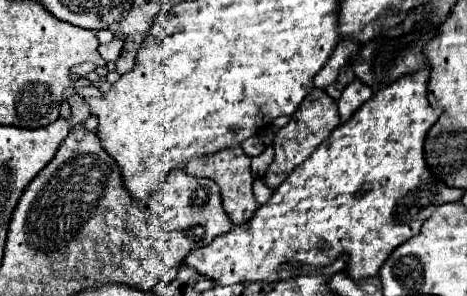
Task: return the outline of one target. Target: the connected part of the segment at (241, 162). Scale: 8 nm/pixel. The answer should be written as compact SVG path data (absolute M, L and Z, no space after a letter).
M235 146L235 148L227 148L227 152L217 152L215 156L203 156L203 158L195 158L187 164L185 172L189 176L201 176L201 178L209 178L213 180L219 190L221 190L221 200L223 200L223 208L227 212L227 216L231 218L233 226L239 226L239 224L245 224L253 218L255 210L259 208L255 196L253 196L253 190L251 190L251 184L253 184L253 176L251 176L251 158L243 152L241 146Z

